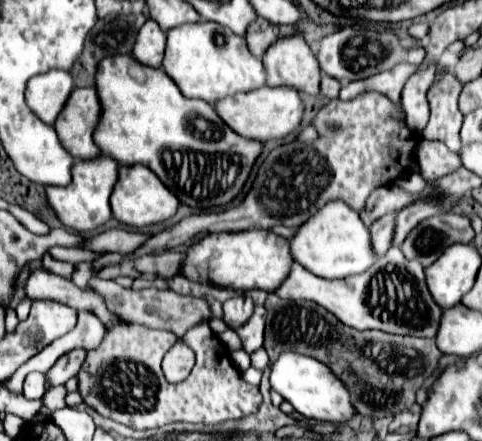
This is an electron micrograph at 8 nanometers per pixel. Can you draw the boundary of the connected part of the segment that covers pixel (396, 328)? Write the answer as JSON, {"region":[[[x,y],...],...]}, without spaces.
{"region":[[[390,248],[386,252],[386,256],[378,258],[376,264],[372,264],[372,268],[368,268],[362,274],[348,276],[348,278],[342,278],[342,280],[318,278],[312,272],[308,272],[304,266],[294,262],[292,268],[290,268],[288,278],[284,280],[284,284],[280,284],[276,294],[280,298],[288,298],[288,300],[310,300],[310,302],[316,302],[322,308],[326,308],[328,312],[332,312],[340,322],[344,322],[344,324],[348,324],[350,328],[356,328],[356,330],[382,330],[382,332],[390,332],[390,334],[404,334],[404,336],[408,334],[408,336],[420,336],[420,338],[436,338],[440,316],[442,316],[442,308],[432,300],[432,296],[430,296],[430,292],[426,288],[424,268],[416,260],[404,258],[400,248]]]}

